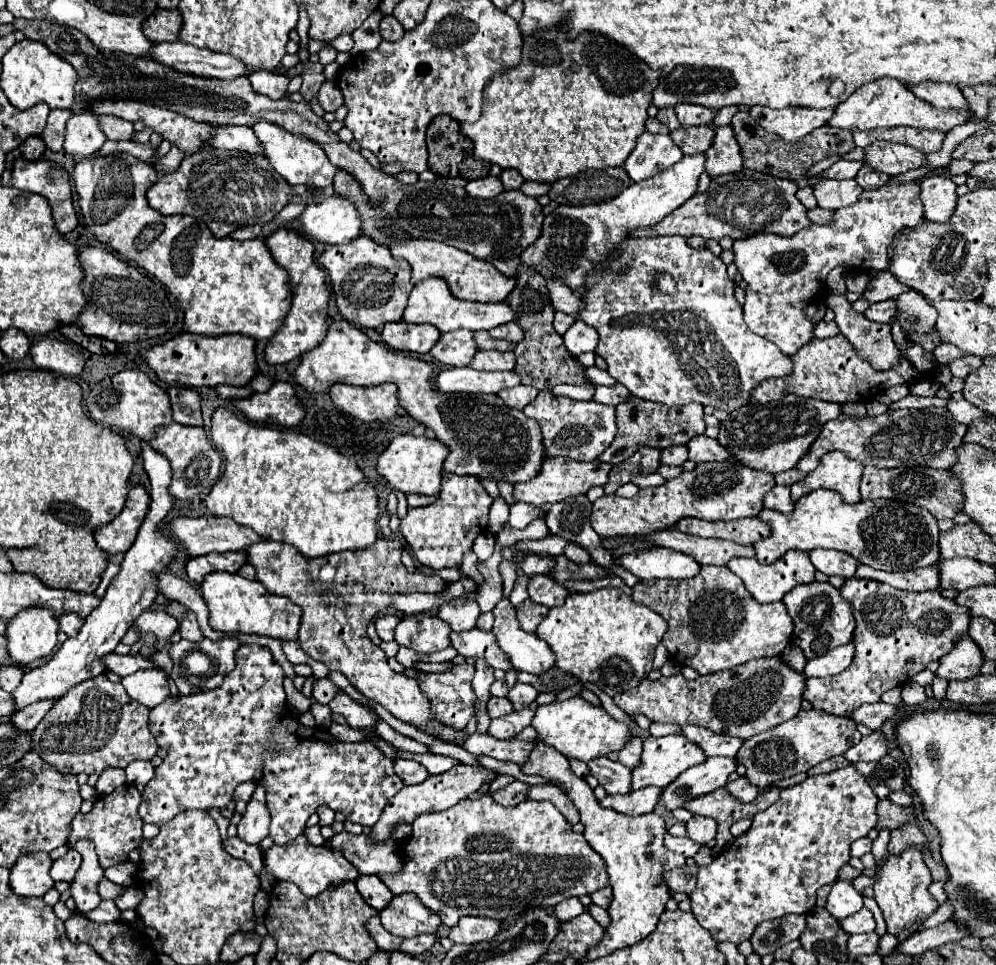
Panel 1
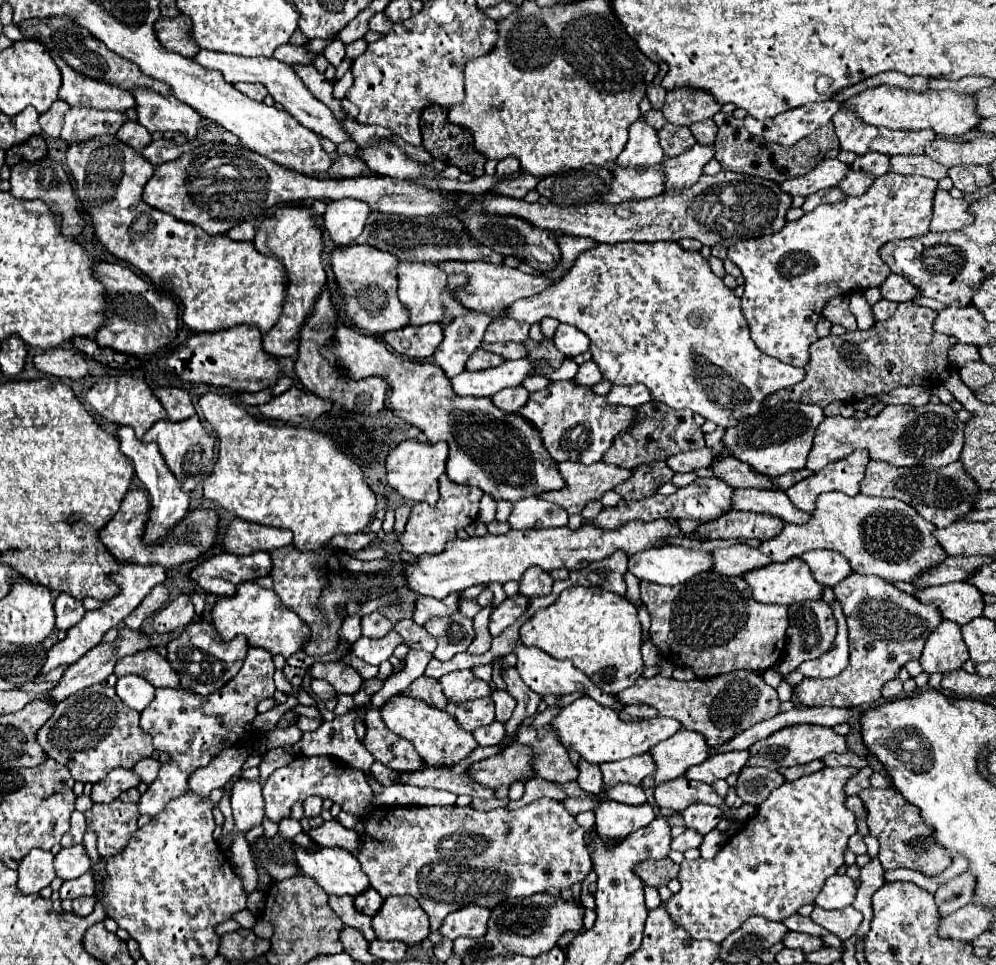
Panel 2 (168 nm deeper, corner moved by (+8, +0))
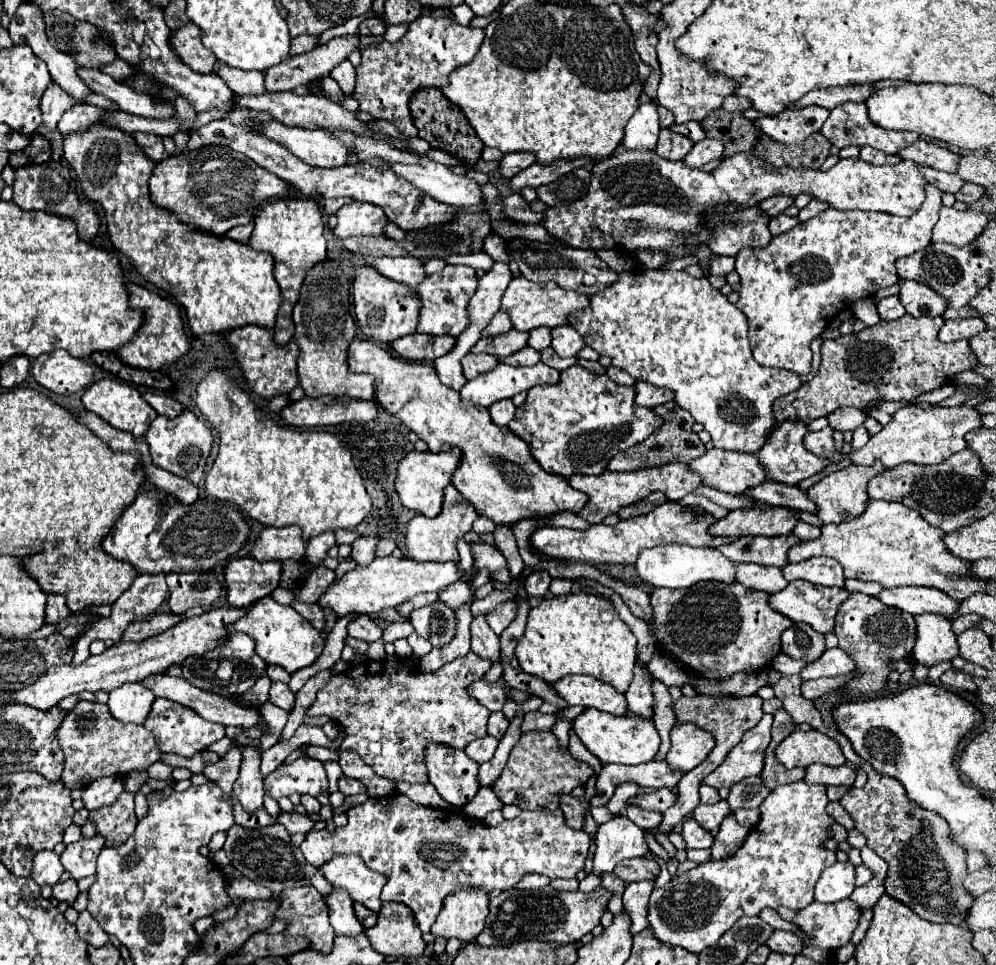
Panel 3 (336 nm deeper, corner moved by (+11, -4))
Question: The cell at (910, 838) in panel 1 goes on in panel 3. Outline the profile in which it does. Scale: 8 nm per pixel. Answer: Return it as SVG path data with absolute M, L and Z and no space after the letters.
M862 759L858 765L868 773L868 783L862 789L850 789L840 803L856 821L856 829L866 837L868 847L888 863L886 893L906 903L922 919L962 925L972 903L962 885L968 875L966 851L948 839L948 823L938 813L924 811L910 801L896 779L876 773Z

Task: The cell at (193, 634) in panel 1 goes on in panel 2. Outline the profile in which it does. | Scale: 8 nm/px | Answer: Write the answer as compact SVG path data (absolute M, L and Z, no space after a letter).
M181 593L175 601L171 601L165 609L161 609L153 617L153 629L157 633L169 633L169 631L179 631L185 625L189 625L195 617L193 603L189 601L189 593Z

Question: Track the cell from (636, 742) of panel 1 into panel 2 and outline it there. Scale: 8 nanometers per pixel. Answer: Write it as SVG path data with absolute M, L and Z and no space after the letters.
M651 753L639 755L639 757L629 757L623 761L615 763L603 763L601 773L603 773L603 785L601 789L607 791L619 783L631 783L631 785L641 785L645 777L649 777L655 771L655 761Z

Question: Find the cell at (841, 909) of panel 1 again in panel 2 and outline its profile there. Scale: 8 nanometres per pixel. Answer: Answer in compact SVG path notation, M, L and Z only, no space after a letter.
M831 875L821 887L815 903L823 909L843 909L853 903L857 893L855 881L849 875Z

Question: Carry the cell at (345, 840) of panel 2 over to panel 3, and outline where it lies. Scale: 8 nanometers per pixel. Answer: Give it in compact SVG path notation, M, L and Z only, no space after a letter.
M282 811L280 817L278 817L278 823L282 823L288 829L290 835L294 835L294 833L308 835L312 831L312 827L314 827L314 821L308 815L300 815L296 811L292 811L292 813Z

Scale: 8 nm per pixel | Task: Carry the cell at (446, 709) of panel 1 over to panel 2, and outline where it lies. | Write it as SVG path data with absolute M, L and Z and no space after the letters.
M471 669L447 673L439 679L439 683L443 685L443 691L447 693L447 697L451 697L451 701L471 701L477 697L489 697L491 695L489 683L477 679L471 673Z

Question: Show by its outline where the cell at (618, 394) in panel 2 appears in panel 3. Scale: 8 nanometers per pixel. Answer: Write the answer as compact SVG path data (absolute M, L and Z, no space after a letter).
M644 381L636 383L634 389L636 389L634 403L642 405L642 407L656 407L656 405L662 405L666 401L672 401L672 391L670 389L660 389L660 387L648 385Z

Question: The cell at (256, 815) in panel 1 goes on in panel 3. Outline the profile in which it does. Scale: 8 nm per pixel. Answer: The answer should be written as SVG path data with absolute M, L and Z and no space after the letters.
M244 747L240 775L234 783L234 797L244 811L254 813L262 807L264 799L264 777L260 775L260 753L254 747Z

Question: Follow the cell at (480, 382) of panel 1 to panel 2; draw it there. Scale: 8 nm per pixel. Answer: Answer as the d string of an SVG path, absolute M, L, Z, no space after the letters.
M517 359L517 361L505 361L499 367L489 367L489 369L483 369L483 371L463 371L461 375L457 375L457 377L451 379L451 385L453 385L453 391L457 395L493 397L497 391L501 391L505 387L517 387L517 385L521 385L529 375L541 375L541 377L547 377L551 381L567 381L567 379L573 379L575 377L577 369L579 369L579 365L573 359L565 359L559 369L553 369L551 365L547 365L547 361Z

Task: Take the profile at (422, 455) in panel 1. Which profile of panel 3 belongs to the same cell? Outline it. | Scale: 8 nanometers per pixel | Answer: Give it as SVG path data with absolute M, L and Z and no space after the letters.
M450 447L448 451L440 451L440 453L432 453L432 451L406 453L396 467L398 475L396 475L396 483L394 483L404 507L408 507L416 513L422 513L426 517L436 517L442 509L442 489L450 483L450 477L454 473L458 461L460 461L458 447Z

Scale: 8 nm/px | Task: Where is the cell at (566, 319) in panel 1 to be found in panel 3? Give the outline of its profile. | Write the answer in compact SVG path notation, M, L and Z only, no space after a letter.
M536 327L530 331L530 339L528 339L528 345L534 347L534 349L544 349L550 345L550 329L544 329L544 327Z

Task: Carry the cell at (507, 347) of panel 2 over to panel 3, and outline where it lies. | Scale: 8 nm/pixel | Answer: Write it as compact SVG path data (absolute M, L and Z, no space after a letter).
M524 347L518 353L504 357L504 363L508 363L508 365L536 365L538 361L540 361L540 353L532 347Z

